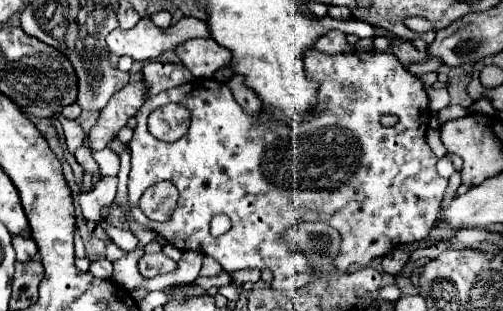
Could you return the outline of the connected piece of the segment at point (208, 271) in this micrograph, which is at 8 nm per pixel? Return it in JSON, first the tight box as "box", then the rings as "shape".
{"box":[199,257,223,277],"shape":[[[205,257],[203,259],[203,267],[201,267],[201,271],[199,271],[199,275],[205,275],[205,277],[213,277],[213,275],[219,275],[223,271],[223,267],[215,261],[215,259],[211,259],[211,257]]]}

